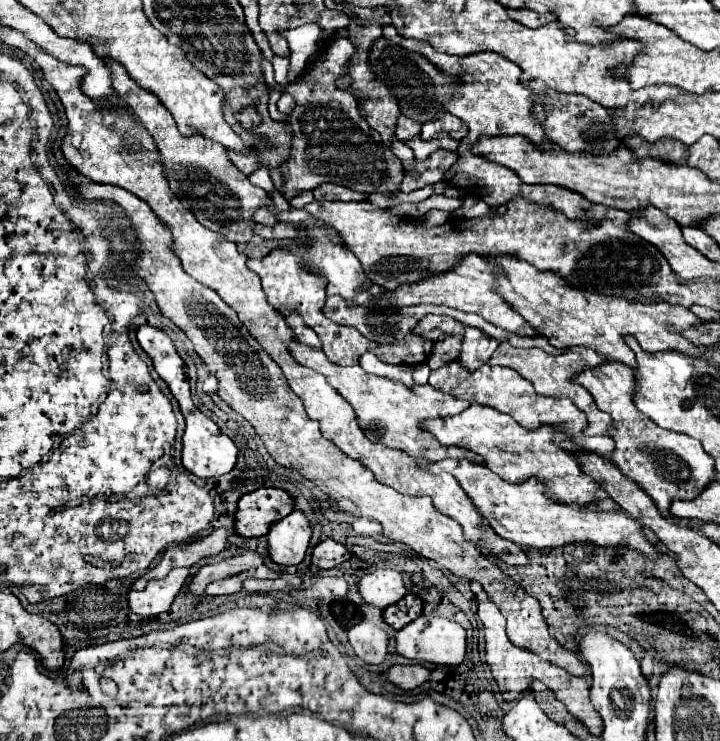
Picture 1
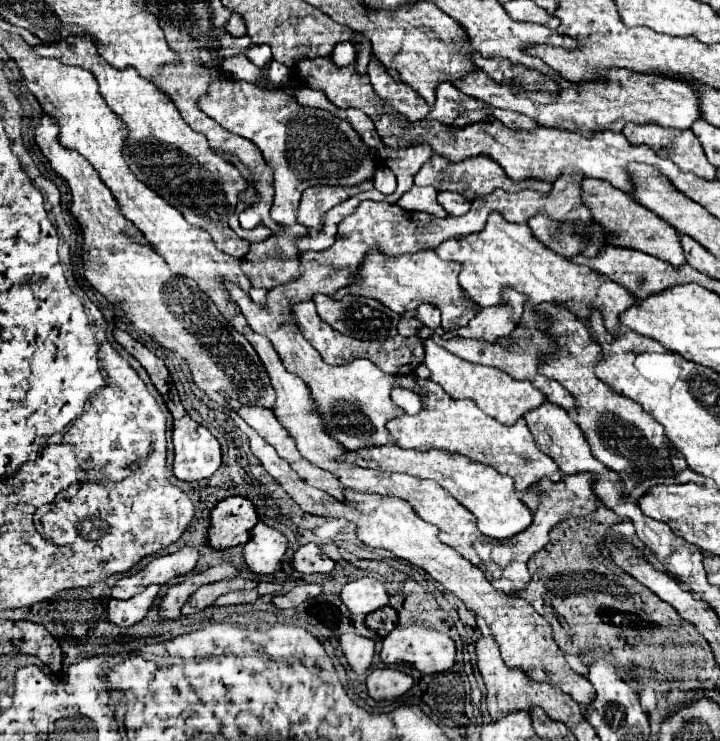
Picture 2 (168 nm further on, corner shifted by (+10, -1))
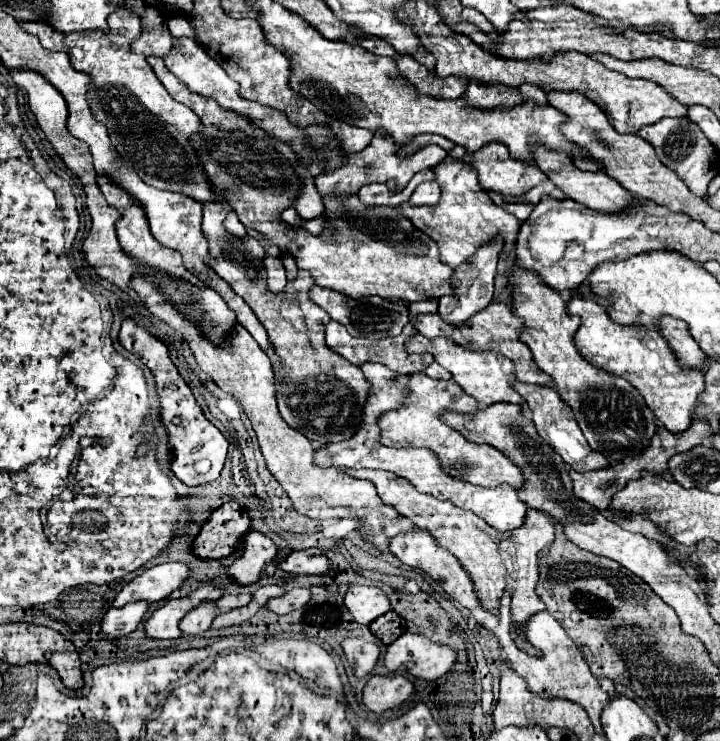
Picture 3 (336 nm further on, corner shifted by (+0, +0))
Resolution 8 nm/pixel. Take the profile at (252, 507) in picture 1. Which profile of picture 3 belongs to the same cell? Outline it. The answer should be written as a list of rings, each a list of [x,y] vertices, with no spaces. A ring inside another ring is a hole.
[[[236,501],[218,507],[202,525],[192,549],[198,557],[220,559],[236,551],[244,535],[250,531],[250,515]]]

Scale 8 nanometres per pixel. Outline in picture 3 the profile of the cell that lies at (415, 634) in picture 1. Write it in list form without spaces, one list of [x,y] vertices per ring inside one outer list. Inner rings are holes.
[[[404,633],[388,645],[384,663],[388,671],[408,671],[414,677],[436,681],[452,669],[458,653],[446,645],[428,641],[418,633]]]

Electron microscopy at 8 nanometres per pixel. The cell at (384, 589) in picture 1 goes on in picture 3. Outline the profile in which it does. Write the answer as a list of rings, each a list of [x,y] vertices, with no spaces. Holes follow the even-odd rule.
[[[352,585],[344,599],[354,621],[370,625],[376,617],[390,611],[390,601],[378,585]]]

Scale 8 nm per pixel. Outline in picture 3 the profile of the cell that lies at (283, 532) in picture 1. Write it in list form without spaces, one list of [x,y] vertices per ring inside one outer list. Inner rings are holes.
[[[250,531],[242,545],[242,557],[234,561],[228,569],[228,575],[236,579],[240,585],[256,583],[268,563],[276,559],[278,547],[276,543],[260,531]]]

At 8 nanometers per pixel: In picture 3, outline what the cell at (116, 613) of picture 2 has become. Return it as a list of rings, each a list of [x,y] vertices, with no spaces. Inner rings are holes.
[[[148,601],[128,603],[124,607],[110,607],[102,619],[102,631],[106,635],[112,635],[114,639],[126,637],[128,633],[132,633],[138,627],[138,623],[146,615],[146,611],[148,611]]]

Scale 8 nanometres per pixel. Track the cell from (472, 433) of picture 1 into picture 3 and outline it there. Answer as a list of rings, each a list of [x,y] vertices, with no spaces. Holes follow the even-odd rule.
[[[414,373],[410,375],[410,389],[412,395],[398,411],[388,411],[380,417],[380,441],[384,445],[394,447],[428,447],[444,465],[444,471],[452,477],[460,477],[462,481],[470,481],[474,485],[482,487],[496,487],[500,483],[508,483],[514,489],[520,489],[524,485],[524,473],[518,465],[514,465],[504,453],[490,445],[478,445],[470,443],[462,433],[452,429],[442,421],[442,415],[448,411],[454,413],[476,413],[480,411],[480,405],[474,397],[466,395],[460,385],[450,381],[432,379],[426,373]]]

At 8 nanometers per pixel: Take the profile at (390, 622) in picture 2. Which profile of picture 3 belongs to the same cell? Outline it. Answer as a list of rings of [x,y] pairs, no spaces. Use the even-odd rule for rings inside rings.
[[[388,611],[388,613],[380,615],[376,621],[372,621],[370,631],[372,631],[384,645],[390,645],[392,641],[396,641],[396,639],[406,631],[406,625],[404,625],[404,619],[402,619],[398,613]]]

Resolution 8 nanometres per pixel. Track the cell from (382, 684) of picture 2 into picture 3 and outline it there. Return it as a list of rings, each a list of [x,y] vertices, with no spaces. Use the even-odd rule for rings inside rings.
[[[372,675],[364,687],[364,705],[374,711],[382,713],[406,701],[414,685],[404,675]]]

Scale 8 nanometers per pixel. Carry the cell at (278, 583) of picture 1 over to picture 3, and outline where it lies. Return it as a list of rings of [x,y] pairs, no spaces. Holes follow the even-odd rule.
[[[254,595],[248,605],[218,615],[218,617],[212,621],[212,627],[214,627],[214,629],[222,629],[222,627],[230,627],[230,625],[238,625],[238,623],[248,621],[260,607],[264,607],[266,599],[268,599],[266,595]]]

